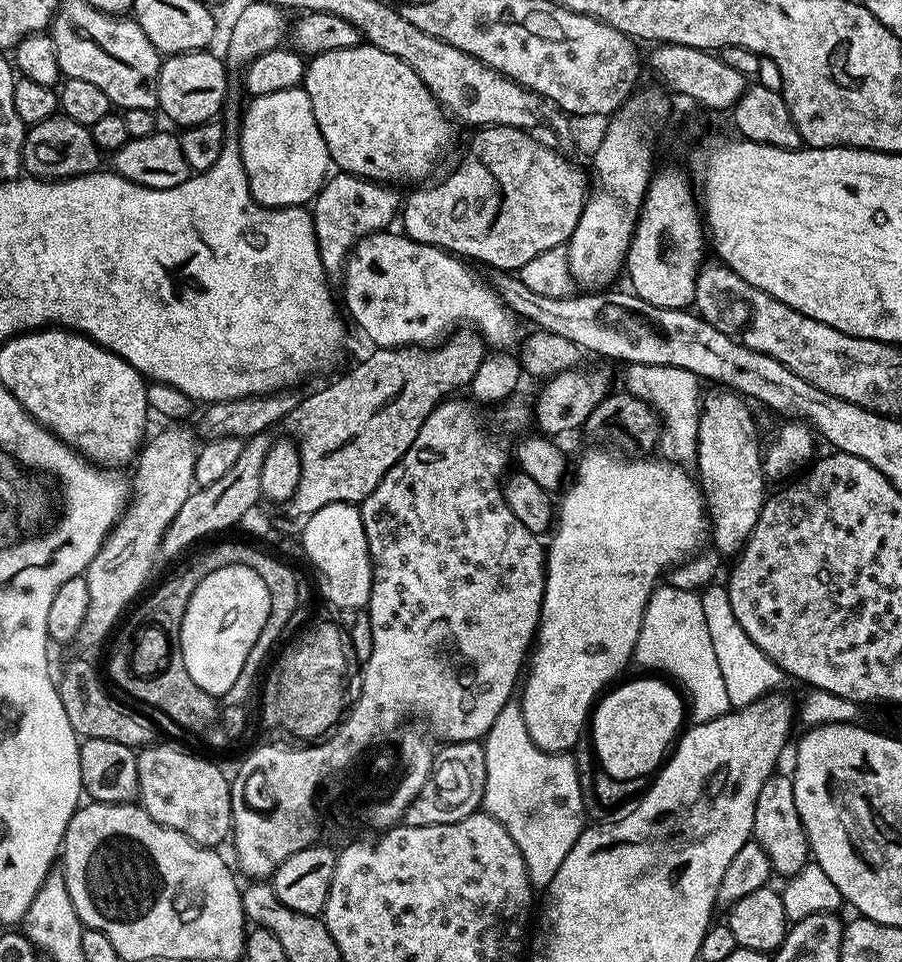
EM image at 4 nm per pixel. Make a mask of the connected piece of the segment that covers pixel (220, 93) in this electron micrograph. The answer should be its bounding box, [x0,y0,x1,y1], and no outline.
[156,50,228,126]

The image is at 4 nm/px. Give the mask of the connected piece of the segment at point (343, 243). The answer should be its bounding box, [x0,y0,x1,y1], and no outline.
[311,174,401,270]

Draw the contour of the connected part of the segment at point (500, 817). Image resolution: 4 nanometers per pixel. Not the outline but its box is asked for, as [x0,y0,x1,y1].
[484,711,586,886]

